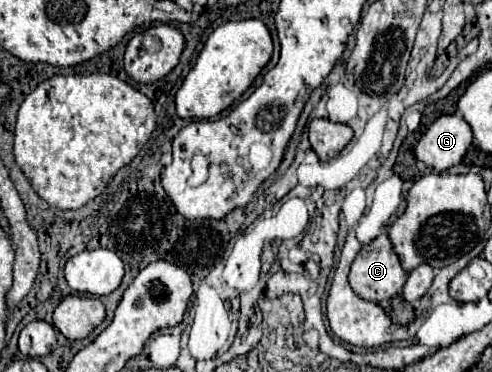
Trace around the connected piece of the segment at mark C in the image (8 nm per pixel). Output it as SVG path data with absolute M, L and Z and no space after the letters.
M385 229L369 245L363 245L363 249L359 251L359 255L355 257L355 263L353 263L351 273L349 273L349 283L351 283L353 291L359 297L369 299L369 301L375 301L375 303L383 303L383 301L393 299L395 295L399 295L403 291L403 285L407 281L407 275L409 273L401 267L401 261L397 257L397 253L393 251L391 239L389 239L387 229Z

